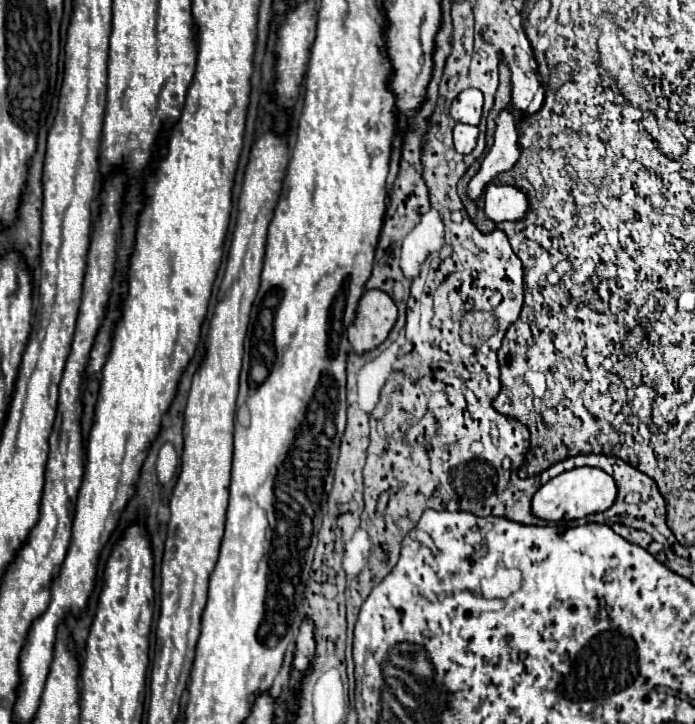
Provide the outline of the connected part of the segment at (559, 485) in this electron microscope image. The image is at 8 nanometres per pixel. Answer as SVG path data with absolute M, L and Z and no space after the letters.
M573 468L567 470L555 478L551 478L547 484L543 484L537 494L533 496L531 508L533 514L543 518L543 520L579 520L595 512L605 512L609 510L617 500L617 484L615 480L601 468Z

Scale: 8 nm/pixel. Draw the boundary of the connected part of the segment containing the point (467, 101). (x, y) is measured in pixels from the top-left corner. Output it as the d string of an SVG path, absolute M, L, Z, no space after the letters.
M469 88L463 90L451 104L451 118L461 124L477 126L481 122L481 110L483 110L483 94L481 90Z

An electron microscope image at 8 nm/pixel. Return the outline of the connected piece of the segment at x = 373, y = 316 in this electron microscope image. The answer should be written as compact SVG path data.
M367 290L359 300L357 318L349 326L349 342L357 354L377 348L397 320L395 302L381 290Z

